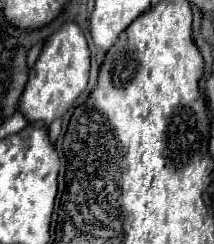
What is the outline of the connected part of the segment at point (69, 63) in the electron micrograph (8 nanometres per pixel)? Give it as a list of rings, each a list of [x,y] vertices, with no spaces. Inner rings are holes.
[[[63,23],[45,43],[39,59],[29,71],[29,81],[21,99],[21,113],[29,123],[41,121],[49,125],[61,117],[73,101],[85,91],[89,77],[89,47],[77,23]]]

